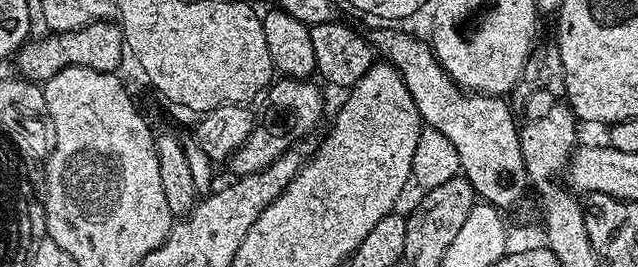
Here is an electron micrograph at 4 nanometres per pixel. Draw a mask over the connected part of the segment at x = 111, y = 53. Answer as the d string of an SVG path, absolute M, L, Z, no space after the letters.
M101 20L71 32L45 34L39 40L31 39L16 53L16 72L19 77L29 81L45 82L51 80L60 70L72 66L84 66L101 72L119 71L124 56L122 30L117 23Z

